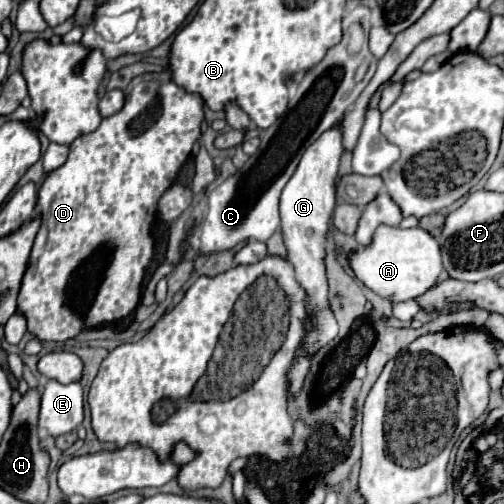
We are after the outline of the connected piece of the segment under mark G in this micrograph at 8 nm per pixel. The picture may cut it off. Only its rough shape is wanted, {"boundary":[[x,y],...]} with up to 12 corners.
{"boundary":[[341,122],[305,148],[281,194],[287,258],[317,318],[289,372],[337,336],[325,240],[343,154]]}

